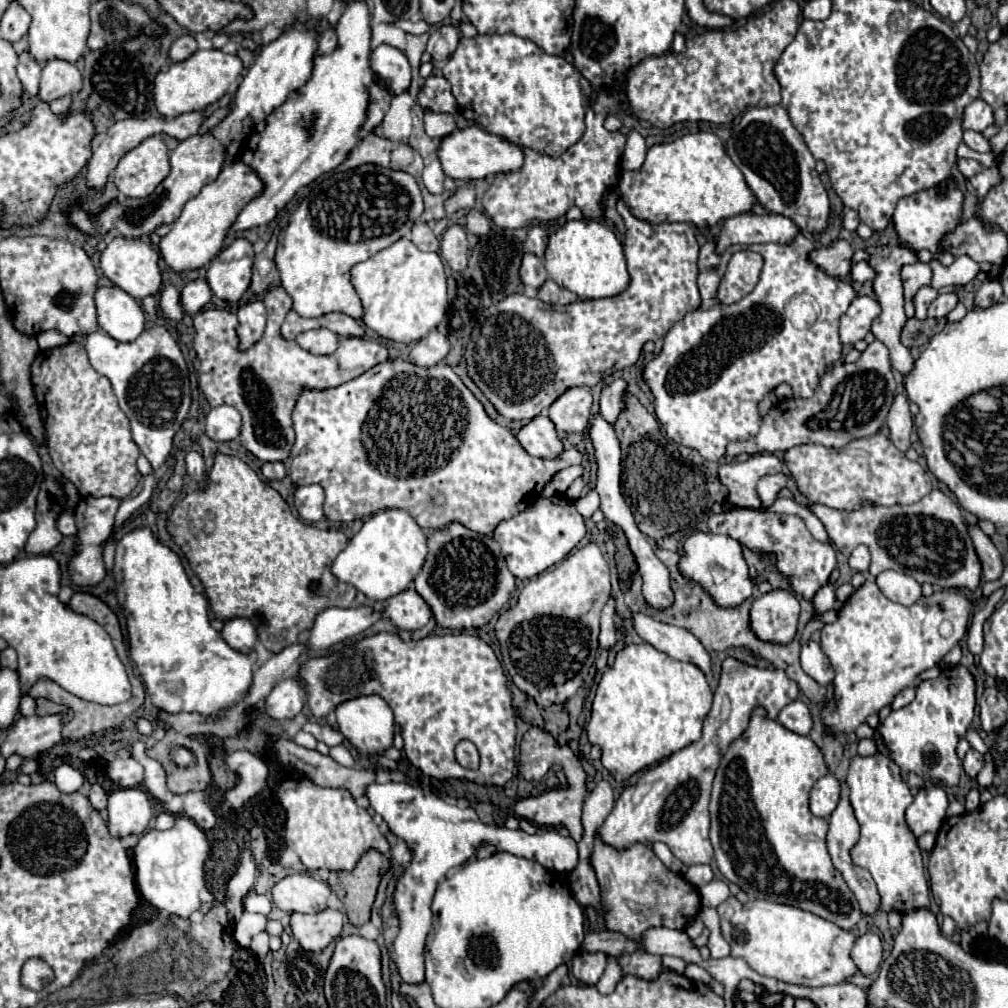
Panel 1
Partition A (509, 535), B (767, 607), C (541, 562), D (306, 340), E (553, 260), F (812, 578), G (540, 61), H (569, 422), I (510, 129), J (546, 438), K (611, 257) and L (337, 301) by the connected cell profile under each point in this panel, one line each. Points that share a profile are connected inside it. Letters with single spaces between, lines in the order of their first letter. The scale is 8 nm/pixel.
A C
B
D
E K
F
G I
H
J
L

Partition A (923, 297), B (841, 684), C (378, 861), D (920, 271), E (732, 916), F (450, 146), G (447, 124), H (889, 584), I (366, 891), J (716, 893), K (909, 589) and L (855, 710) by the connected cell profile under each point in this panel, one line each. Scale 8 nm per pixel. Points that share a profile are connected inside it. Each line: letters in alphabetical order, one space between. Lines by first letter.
A
B L
C I
D
E
F
G
H K
J

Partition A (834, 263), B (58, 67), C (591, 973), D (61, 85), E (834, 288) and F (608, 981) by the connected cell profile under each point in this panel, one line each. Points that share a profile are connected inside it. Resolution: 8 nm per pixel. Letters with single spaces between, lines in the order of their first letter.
A
B D
C
E
F

